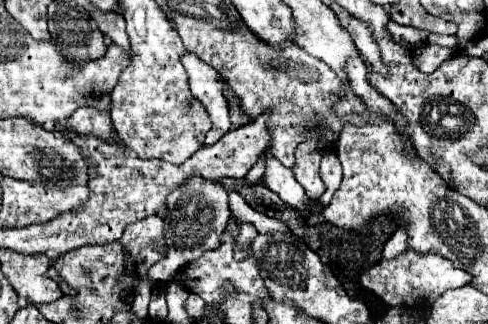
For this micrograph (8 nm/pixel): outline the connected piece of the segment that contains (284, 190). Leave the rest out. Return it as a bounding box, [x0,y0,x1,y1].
[265,157,311,217]

